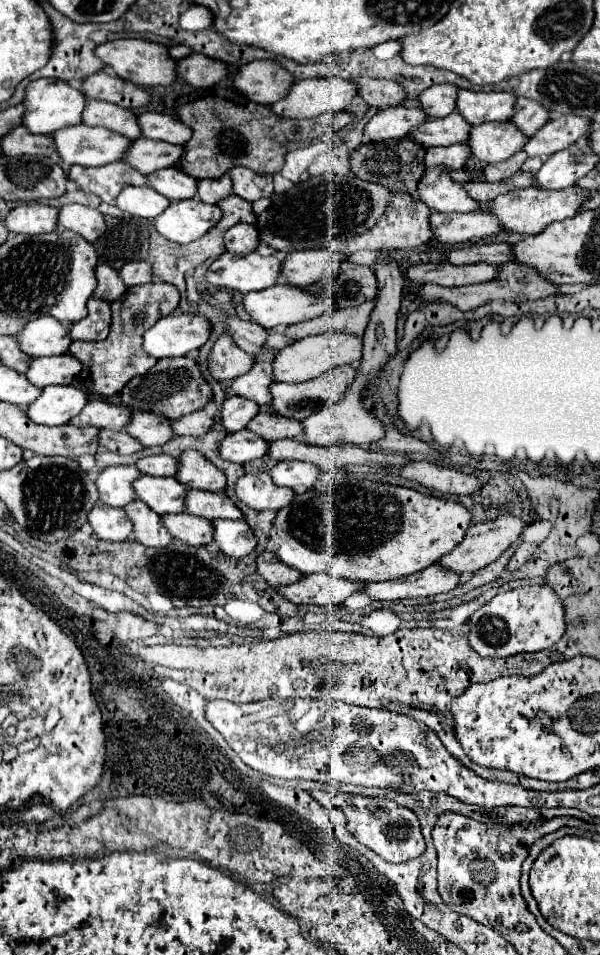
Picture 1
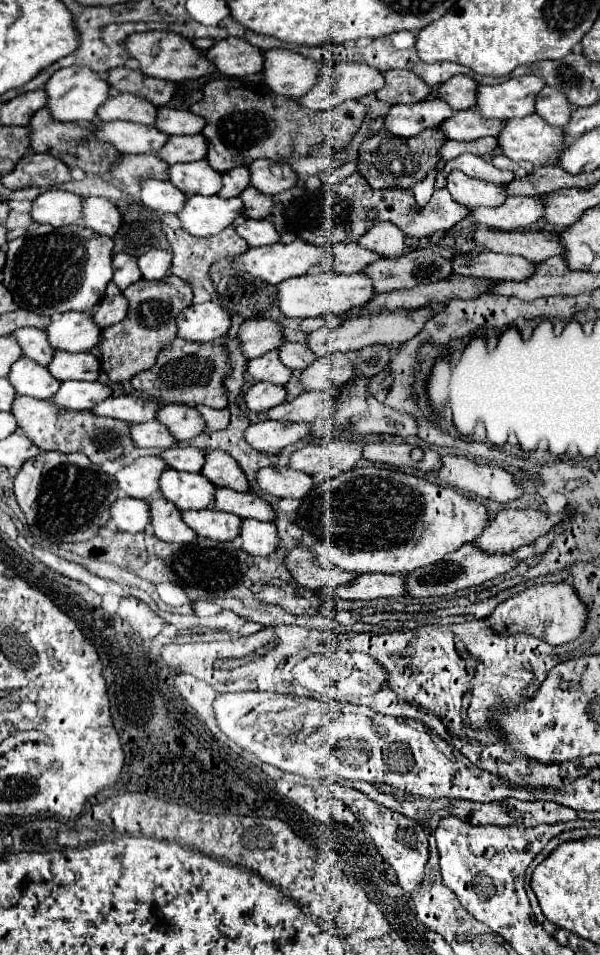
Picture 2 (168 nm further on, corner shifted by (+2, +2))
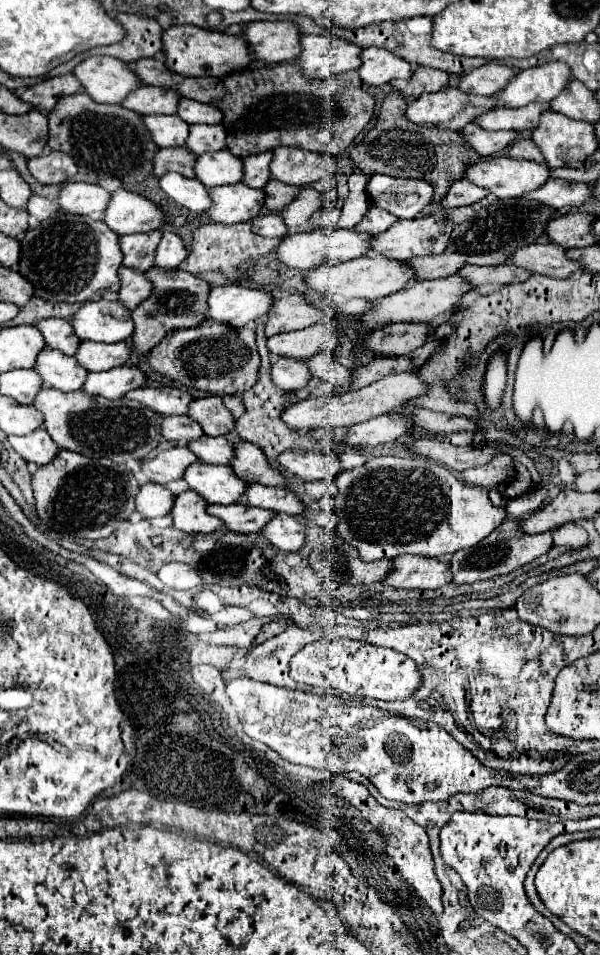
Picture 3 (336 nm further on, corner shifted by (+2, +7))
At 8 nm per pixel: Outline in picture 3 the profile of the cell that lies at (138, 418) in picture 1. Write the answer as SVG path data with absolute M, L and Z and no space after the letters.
M208 396L190 402L188 416L202 426L202 432L206 436L224 436L234 428L234 418L222 404L220 396Z

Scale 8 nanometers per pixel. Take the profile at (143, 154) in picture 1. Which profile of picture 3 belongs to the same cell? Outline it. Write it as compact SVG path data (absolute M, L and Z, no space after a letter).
M190 124L190 134L184 144L192 154L200 156L204 152L216 152L226 148L226 130L220 124Z

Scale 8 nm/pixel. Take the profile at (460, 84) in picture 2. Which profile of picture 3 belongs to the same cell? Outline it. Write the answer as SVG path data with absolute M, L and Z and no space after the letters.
M484 64L478 70L472 70L470 74L464 74L458 82L458 88L466 94L480 94L480 96L492 96L494 92L502 90L504 84L514 76L516 72L504 64Z

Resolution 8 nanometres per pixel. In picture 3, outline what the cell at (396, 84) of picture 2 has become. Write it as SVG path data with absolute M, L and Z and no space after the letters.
M416 66L408 80L390 82L392 88L396 88L404 96L412 96L412 98L418 98L424 92L438 92L446 84L448 84L446 72L436 70L436 68L424 68L424 66Z

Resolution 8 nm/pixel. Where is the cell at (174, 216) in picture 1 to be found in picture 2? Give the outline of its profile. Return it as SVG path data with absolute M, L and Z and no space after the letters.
M192 195L186 201L186 207L178 213L178 219L190 235L210 237L230 227L242 215L244 203L238 197L224 199L220 195L214 197Z

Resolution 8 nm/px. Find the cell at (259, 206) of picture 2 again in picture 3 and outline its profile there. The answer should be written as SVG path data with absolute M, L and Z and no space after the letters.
M268 180L268 184L262 188L264 194L266 194L266 202L264 206L270 210L270 212L280 212L284 206L288 206L296 194L300 192L298 186L290 186L290 184L282 184L278 180Z

